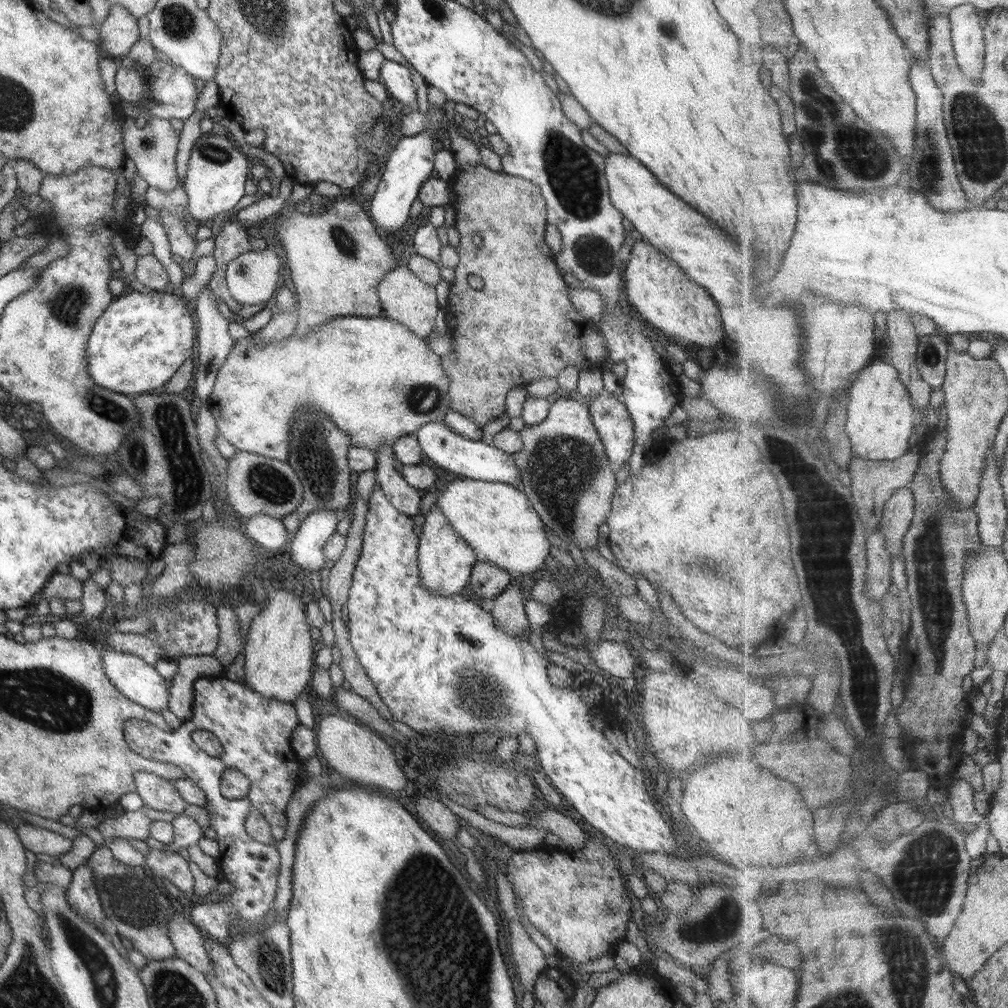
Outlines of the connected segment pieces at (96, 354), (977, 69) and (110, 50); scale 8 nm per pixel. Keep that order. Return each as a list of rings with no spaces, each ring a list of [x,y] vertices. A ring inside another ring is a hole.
[[[126,291],[105,307],[89,333],[86,342],[88,377],[97,386],[128,398],[159,388],[192,357],[191,348],[194,348],[195,338],[194,321],[189,304],[181,298],[163,292],[151,292],[145,295]]]
[[[967,3],[952,9],[949,18],[959,66],[970,79],[980,83],[985,66],[985,38],[977,13],[978,8]]]
[[[111,5],[103,23],[97,28],[99,40],[96,41],[99,52],[104,52],[107,58],[118,60],[123,58],[128,50],[138,41],[139,30],[137,29],[137,20],[128,13],[127,9],[119,5]]]

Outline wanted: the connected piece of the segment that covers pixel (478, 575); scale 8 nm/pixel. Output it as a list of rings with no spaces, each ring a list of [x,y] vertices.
[[[476,560],[471,567],[470,579],[466,584],[475,594],[491,598],[501,594],[512,580],[506,570],[497,568],[485,560]]]

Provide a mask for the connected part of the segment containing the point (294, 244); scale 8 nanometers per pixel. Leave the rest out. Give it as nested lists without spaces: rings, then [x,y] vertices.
[[[336,202],[321,216],[301,216],[292,208],[280,209],[279,218],[274,219],[270,230],[277,244],[284,251],[290,270],[291,281],[295,289],[296,327],[294,336],[302,338],[312,328],[326,320],[343,317],[378,317],[381,303],[377,296],[377,286],[387,271],[397,267],[395,256],[389,246],[375,234],[375,228],[366,216],[363,204],[359,202]]]

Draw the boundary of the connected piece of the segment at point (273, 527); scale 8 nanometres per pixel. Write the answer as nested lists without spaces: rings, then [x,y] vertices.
[[[265,514],[253,515],[242,521],[244,534],[247,538],[255,540],[265,550],[275,552],[287,540],[287,531],[281,523]]]

